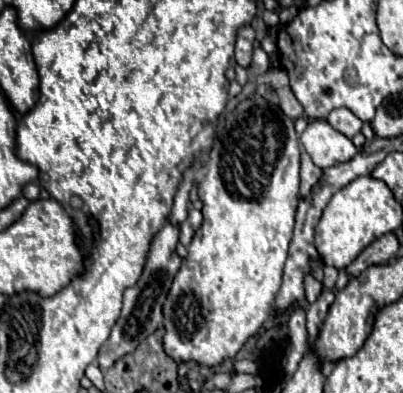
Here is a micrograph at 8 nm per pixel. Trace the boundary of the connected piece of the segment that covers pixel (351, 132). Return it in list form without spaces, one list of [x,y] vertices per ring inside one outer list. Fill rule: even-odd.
[[[340,107],[340,109],[334,109],[330,115],[328,115],[328,123],[338,129],[340,133],[344,133],[346,137],[354,137],[360,129],[362,129],[362,121],[346,107]]]

